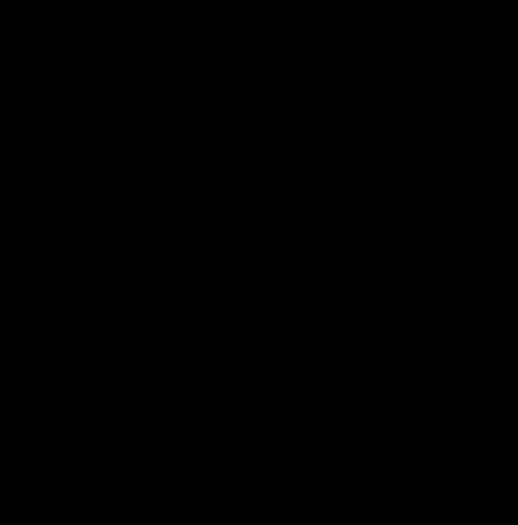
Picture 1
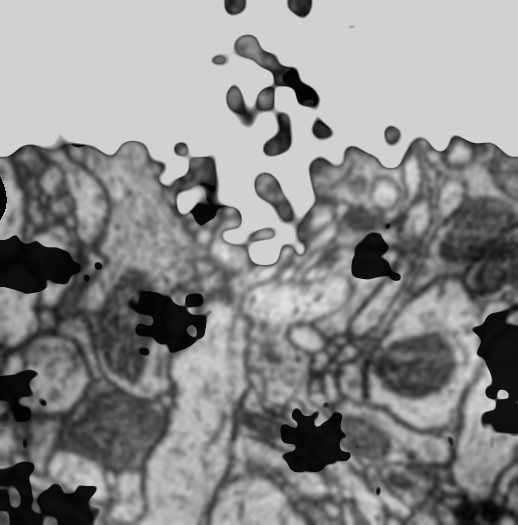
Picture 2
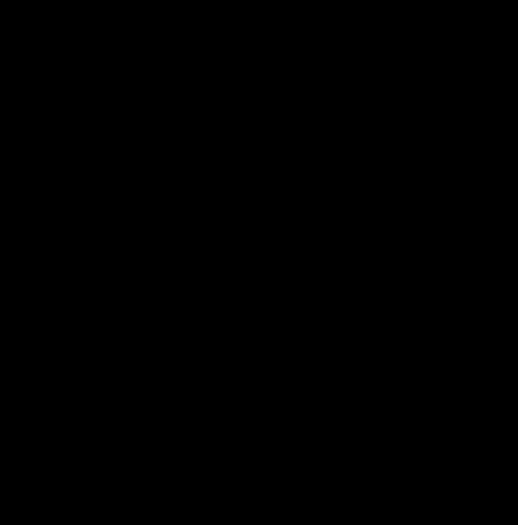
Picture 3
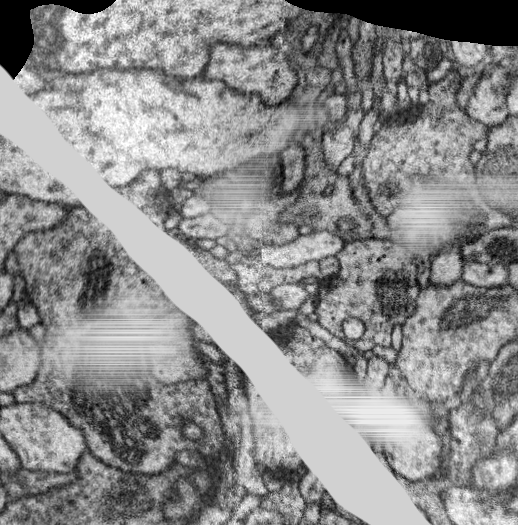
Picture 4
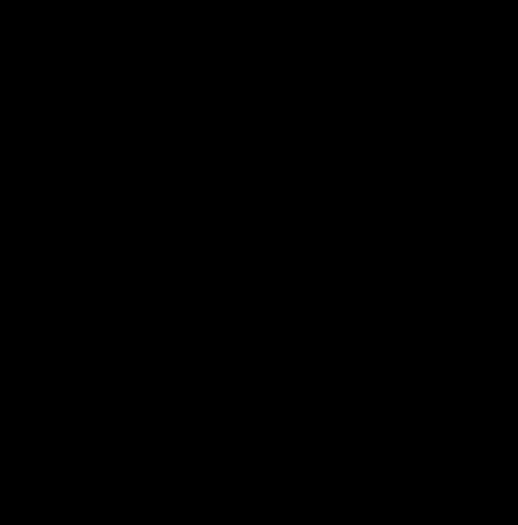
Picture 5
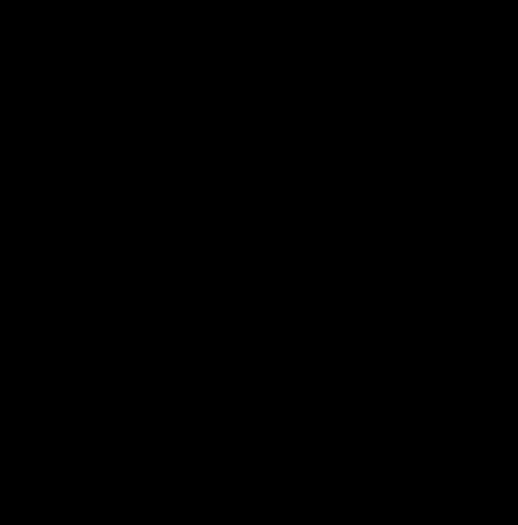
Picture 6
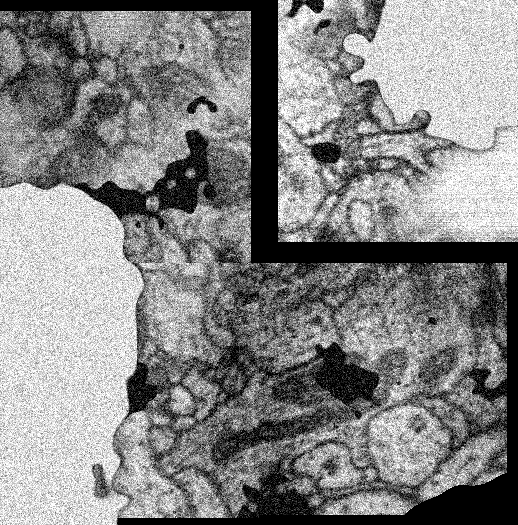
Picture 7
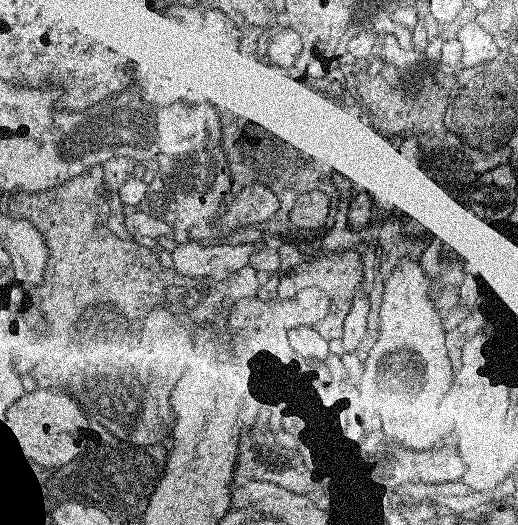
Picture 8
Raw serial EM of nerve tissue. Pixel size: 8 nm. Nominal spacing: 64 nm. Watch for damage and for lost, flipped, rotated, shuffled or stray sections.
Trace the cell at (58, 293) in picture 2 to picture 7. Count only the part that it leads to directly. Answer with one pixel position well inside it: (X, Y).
(328, 463)

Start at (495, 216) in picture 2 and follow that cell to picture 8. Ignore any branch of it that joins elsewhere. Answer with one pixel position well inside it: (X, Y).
(446, 165)

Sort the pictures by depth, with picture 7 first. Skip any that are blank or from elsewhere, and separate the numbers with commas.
7, 4, 8, 2

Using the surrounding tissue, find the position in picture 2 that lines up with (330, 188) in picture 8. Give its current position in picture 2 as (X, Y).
(401, 178)

